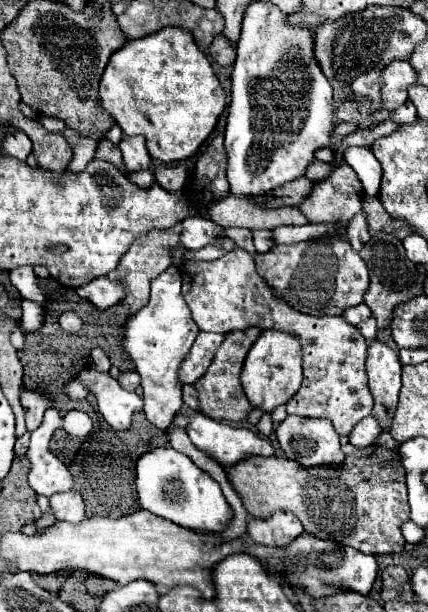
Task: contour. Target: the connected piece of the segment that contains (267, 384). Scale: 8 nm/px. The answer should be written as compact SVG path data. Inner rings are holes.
M265 330L253 348L249 350L245 358L245 366L241 372L241 384L243 390L251 402L251 406L261 408L263 412L271 414L277 406L287 404L295 392L301 386L303 380L303 370L301 370L301 344L299 338L287 334L287 332L277 332L277 330Z

